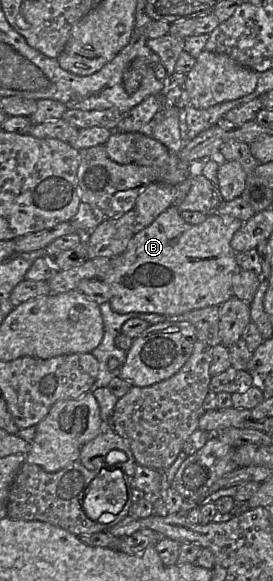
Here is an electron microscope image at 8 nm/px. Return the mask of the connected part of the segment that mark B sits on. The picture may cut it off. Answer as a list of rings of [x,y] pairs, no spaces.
[[[205,160],[194,161],[189,165],[189,177],[177,185],[174,204],[162,212],[150,225],[139,227],[125,251],[112,257],[107,275],[102,279],[112,291],[109,300],[113,311],[126,313],[156,313],[161,315],[179,315],[195,309],[220,306],[233,296],[231,279],[238,263],[236,252],[231,246],[234,234],[241,228],[243,221],[229,215],[211,214],[200,224],[187,223],[179,210],[179,205],[187,196],[191,179],[201,174]]]

